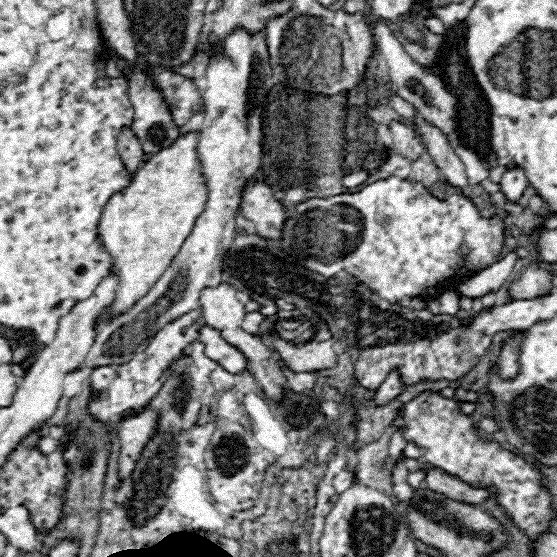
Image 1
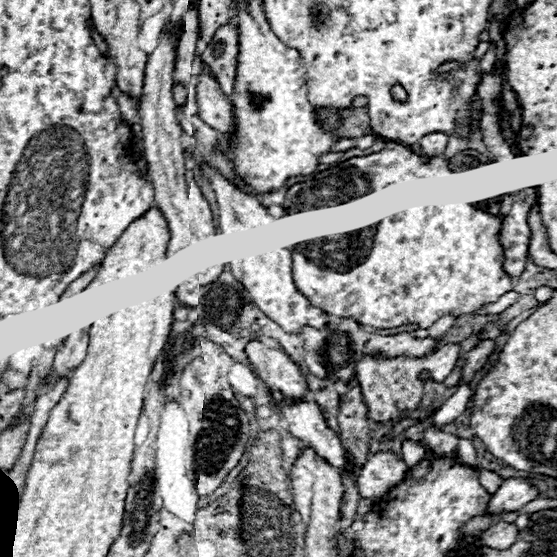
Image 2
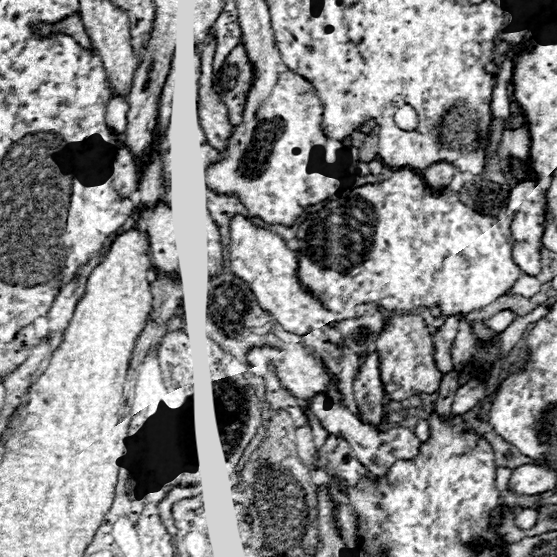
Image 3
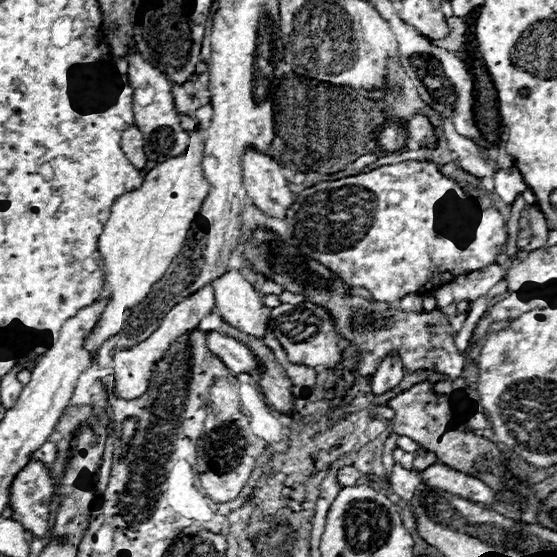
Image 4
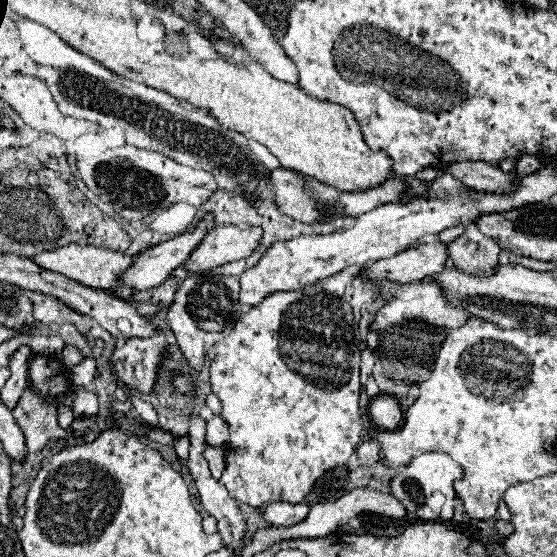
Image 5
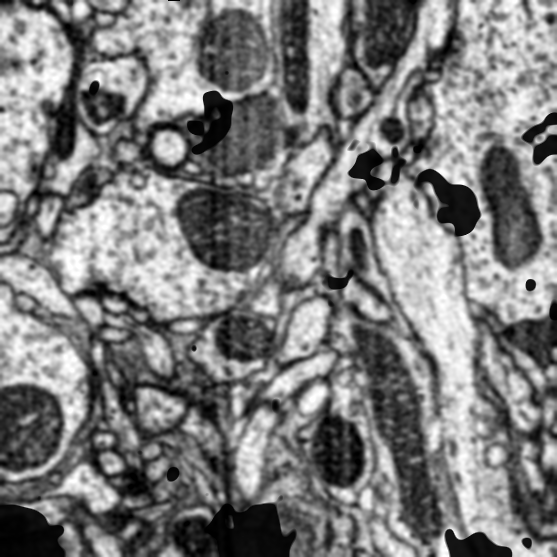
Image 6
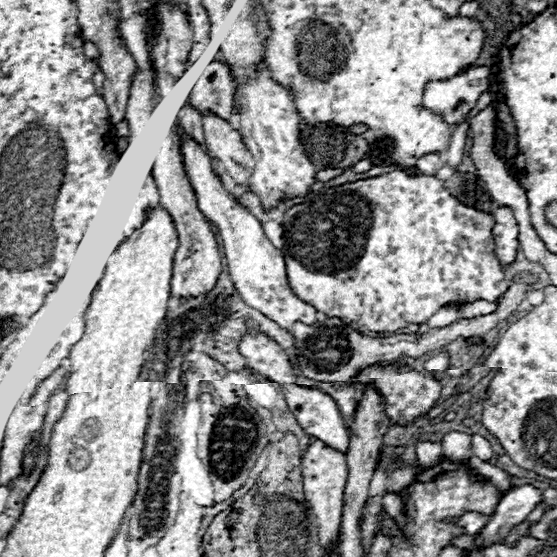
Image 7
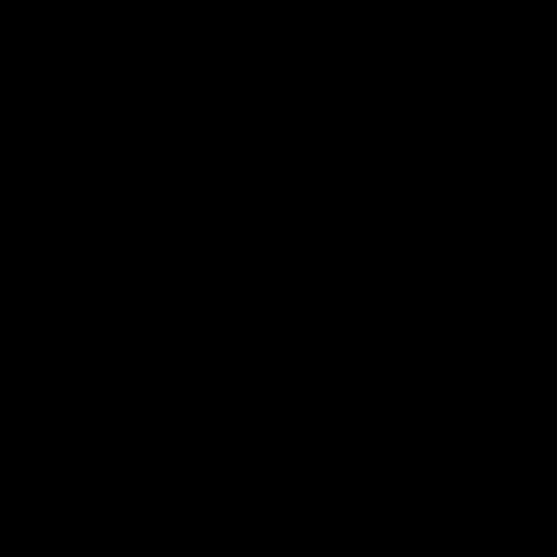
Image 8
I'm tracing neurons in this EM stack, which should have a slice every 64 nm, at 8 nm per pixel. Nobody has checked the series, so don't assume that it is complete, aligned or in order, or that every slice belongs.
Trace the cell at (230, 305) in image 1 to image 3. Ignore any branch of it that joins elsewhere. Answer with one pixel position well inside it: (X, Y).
(301, 374)

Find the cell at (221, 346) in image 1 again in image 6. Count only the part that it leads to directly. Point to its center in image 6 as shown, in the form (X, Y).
(289, 381)

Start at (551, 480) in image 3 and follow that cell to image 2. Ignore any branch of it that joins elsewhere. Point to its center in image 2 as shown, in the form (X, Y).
(513, 493)

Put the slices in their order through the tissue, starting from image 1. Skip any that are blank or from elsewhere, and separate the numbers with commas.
1, 4, 6, 5, 7, 2, 3

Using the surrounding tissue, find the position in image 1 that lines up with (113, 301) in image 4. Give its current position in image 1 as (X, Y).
(108, 295)

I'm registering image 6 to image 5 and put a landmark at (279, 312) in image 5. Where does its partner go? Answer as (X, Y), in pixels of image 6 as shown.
(245, 271)

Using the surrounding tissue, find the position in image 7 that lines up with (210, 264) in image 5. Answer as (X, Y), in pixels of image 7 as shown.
(279, 355)

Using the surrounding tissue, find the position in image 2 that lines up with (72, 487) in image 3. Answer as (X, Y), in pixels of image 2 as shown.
(81, 518)

